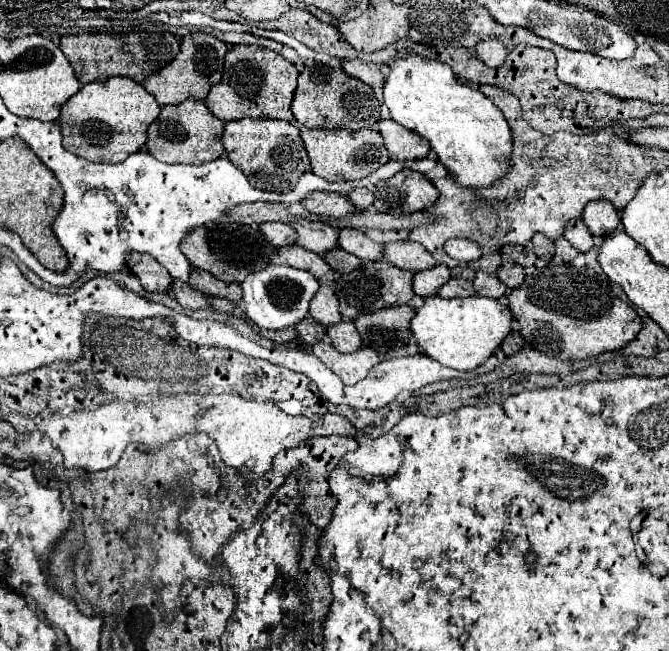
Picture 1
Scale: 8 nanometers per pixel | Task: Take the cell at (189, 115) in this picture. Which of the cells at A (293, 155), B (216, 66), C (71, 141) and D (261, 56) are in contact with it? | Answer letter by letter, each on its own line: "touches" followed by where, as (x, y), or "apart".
A: touches (222, 141)
B: touches (182, 101)
C: touches (152, 122)
D: touches (210, 111)

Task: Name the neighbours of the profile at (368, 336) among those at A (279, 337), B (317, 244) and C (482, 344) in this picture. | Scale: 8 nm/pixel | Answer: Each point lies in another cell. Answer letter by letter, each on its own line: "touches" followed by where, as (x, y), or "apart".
A: apart
B: apart
C: touches (410, 322)

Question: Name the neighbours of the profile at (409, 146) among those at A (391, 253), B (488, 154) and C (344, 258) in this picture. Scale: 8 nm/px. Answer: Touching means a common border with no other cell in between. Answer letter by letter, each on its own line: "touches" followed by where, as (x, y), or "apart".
A: apart
B: touches (412, 130)
C: apart

